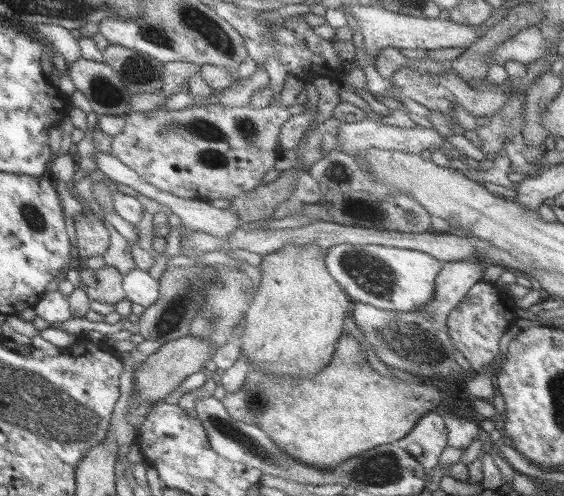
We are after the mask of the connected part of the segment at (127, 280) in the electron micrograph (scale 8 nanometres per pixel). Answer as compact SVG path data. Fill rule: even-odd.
M135 268L123 276L122 288L131 303L137 303L146 308L157 301L160 280L151 277L149 272Z

